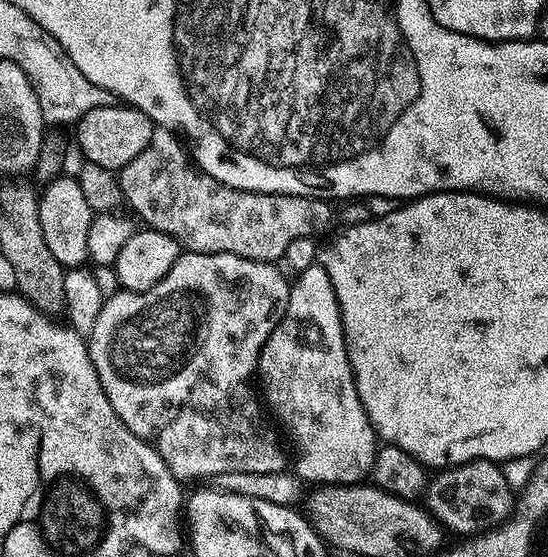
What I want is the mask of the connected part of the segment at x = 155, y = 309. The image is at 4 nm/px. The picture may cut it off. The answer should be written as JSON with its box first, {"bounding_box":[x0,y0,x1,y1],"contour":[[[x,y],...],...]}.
{"bounding_box":[86,251,290,482],"contour":[[[185,251],[185,252],[184,252],[184,253],[183,253],[183,254],[181,254],[181,256],[179,256],[179,257],[178,257],[178,258],[177,258],[177,260],[176,260],[176,261],[175,261],[175,262],[174,262],[174,266],[173,266],[173,267],[172,267],[172,269],[171,269],[171,270],[170,270],[170,271],[168,271],[168,273],[167,273],[167,274],[166,274],[166,278],[162,278],[162,282],[158,282],[158,283],[157,283],[157,284],[155,284],[155,285],[154,285],[154,286],[150,286],[150,290],[146,290],[146,291],[145,291],[145,292],[125,292],[125,291],[123,291],[123,290],[120,290],[120,291],[117,291],[117,293],[118,293],[118,294],[117,294],[117,296],[112,296],[112,295],[109,295],[109,296],[108,296],[108,297],[107,297],[107,299],[105,299],[105,301],[104,301],[104,305],[103,305],[103,306],[102,306],[102,310],[101,310],[101,311],[100,311],[100,313],[99,313],[99,314],[98,314],[98,318],[97,318],[97,319],[96,319],[96,321],[95,321],[95,322],[94,322],[94,330],[93,330],[93,331],[92,331],[92,334],[91,334],[91,336],[89,336],[89,337],[87,337],[87,340],[86,340],[86,343],[87,343],[87,345],[88,345],[88,353],[89,353],[89,354],[90,354],[90,358],[91,358],[91,359],[92,359],[92,365],[93,365],[93,366],[94,366],[94,370],[98,370],[98,382],[102,382],[102,390],[106,390],[106,398],[110,398],[110,406],[114,406],[114,414],[118,414],[118,418],[119,418],[119,419],[120,419],[120,420],[121,420],[121,421],[122,421],[122,422],[123,422],[123,424],[125,424],[125,425],[126,425],[126,426],[127,426],[127,428],[128,428],[128,429],[130,429],[130,430],[131,430],[131,432],[133,432],[133,433],[134,433],[134,435],[135,435],[135,436],[137,436],[137,437],[138,437],[138,438],[142,438],[142,439],[143,439],[143,440],[145,440],[145,441],[146,441],[146,442],[147,442],[147,443],[148,443],[148,444],[150,444],[150,445],[152,445],[152,447],[153,447],[153,448],[155,448],[155,449],[156,449],[156,453],[158,453],[158,454],[159,454],[159,455],[160,455],[160,457],[161,457],[161,458],[162,458],[162,462],[163,462],[163,463],[164,463],[164,464],[165,464],[165,465],[166,465],[166,467],[167,467],[167,468],[169,468],[169,469],[170,469],[170,470],[171,470],[171,471],[172,471],[172,472],[173,472],[173,474],[175,474],[175,476],[176,476],[176,478],[177,478],[177,480],[179,480],[179,481],[181,481],[181,482],[187,482],[187,480],[194,480],[194,479],[196,479],[196,478],[197,478],[197,477],[198,477],[198,476],[201,476],[201,478],[207,478],[207,477],[210,477],[210,476],[213,476],[213,475],[214,475],[214,474],[226,474],[226,473],[227,473],[227,472],[229,472],[229,471],[230,471],[230,470],[242,470],[242,471],[243,471],[243,472],[245,472],[245,473],[246,473],[246,474],[274,474],[274,473],[275,473],[275,472],[282,472],[282,471],[285,471],[285,468],[286,468],[286,464],[284,464],[284,448],[283,448],[283,446],[282,446],[282,445],[280,445],[280,440],[279,440],[279,438],[278,438],[278,437],[276,437],[276,432],[275,432],[275,430],[274,430],[274,429],[272,429],[272,428],[271,428],[271,426],[270,426],[270,425],[268,425],[268,420],[269,420],[269,417],[268,417],[268,416],[267,416],[267,415],[266,415],[266,412],[265,412],[265,409],[264,409],[264,408],[263,408],[263,407],[262,407],[262,404],[261,404],[261,401],[260,401],[260,400],[259,400],[259,399],[258,399],[258,396],[257,396],[257,400],[258,400],[258,401],[256,401],[256,396],[255,396],[255,394],[254,394],[254,393],[252,393],[252,388],[251,388],[251,386],[250,386],[250,385],[248,385],[248,379],[250,379],[250,378],[251,378],[251,376],[252,376],[252,379],[253,379],[253,377],[255,377],[255,376],[256,376],[256,375],[257,375],[257,372],[258,372],[258,365],[259,365],[259,363],[260,363],[260,351],[261,351],[261,350],[262,350],[262,346],[263,346],[263,345],[264,345],[264,343],[265,343],[265,342],[266,342],[266,338],[270,338],[270,334],[271,334],[271,333],[272,333],[272,331],[273,331],[273,330],[274,330],[274,326],[278,326],[278,322],[279,322],[279,321],[280,321],[280,320],[281,320],[281,318],[282,318],[282,317],[283,317],[283,316],[284,316],[284,315],[285,315],[285,314],[286,314],[286,302],[287,302],[287,301],[288,301],[288,289],[289,289],[289,287],[290,287],[290,280],[289,280],[289,277],[287,277],[287,278],[286,278],[286,277],[284,277],[284,276],[283,276],[283,274],[282,274],[282,273],[280,273],[280,272],[279,272],[279,270],[278,270],[278,269],[276,269],[276,267],[277,267],[277,265],[276,265],[276,264],[275,264],[275,263],[272,263],[272,262],[265,262],[265,261],[263,261],[263,260],[251,260],[251,259],[250,259],[250,258],[242,258],[242,257],[241,257],[241,256],[235,256],[235,255],[234,255],[234,254],[226,254],[226,253],[225,253],[225,252],[219,252],[219,253],[218,253],[218,254],[202,254],[202,253],[201,253],[201,252],[190,252],[190,251]]]}

